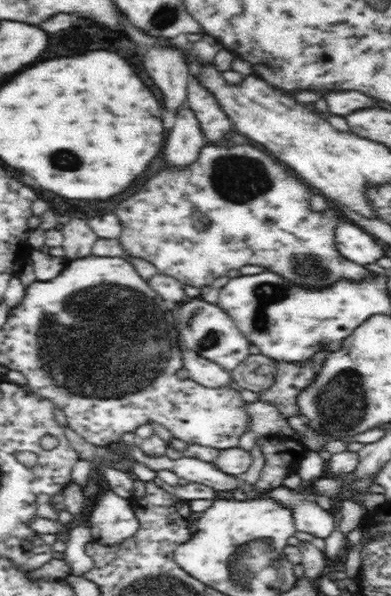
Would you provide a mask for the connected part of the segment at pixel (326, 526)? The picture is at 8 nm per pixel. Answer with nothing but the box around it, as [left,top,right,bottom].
[269,485,335,539]

